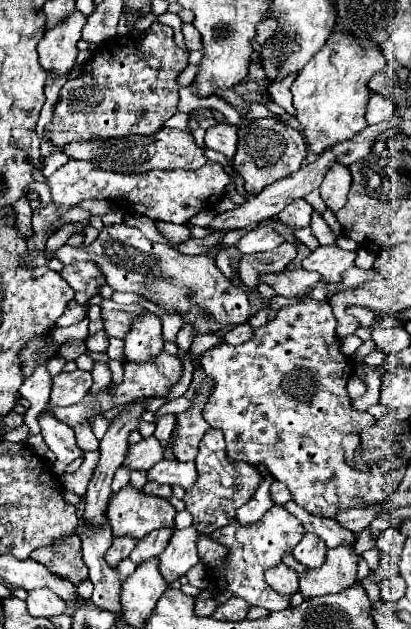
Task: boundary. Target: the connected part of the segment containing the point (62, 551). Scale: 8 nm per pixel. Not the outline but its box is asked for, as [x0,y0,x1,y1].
[30,534,88,584]

